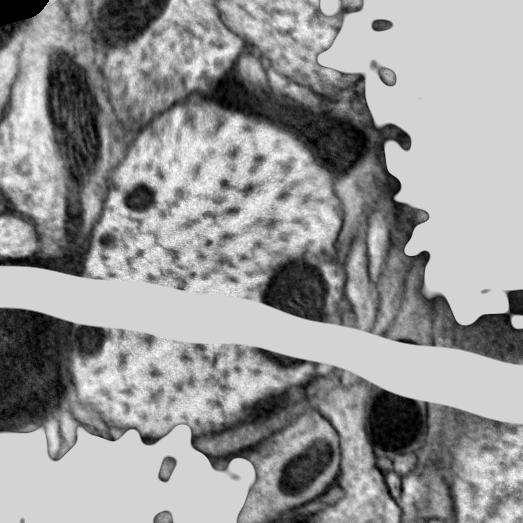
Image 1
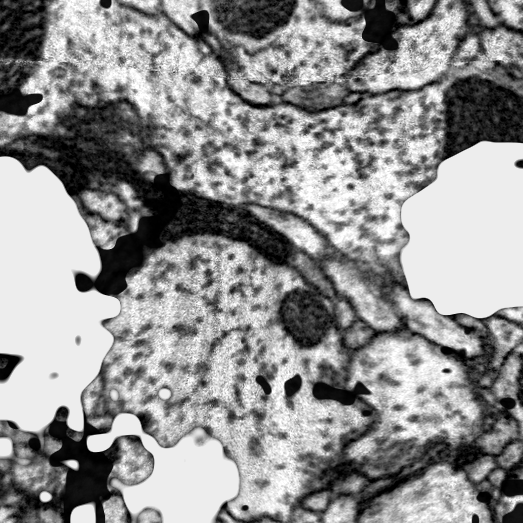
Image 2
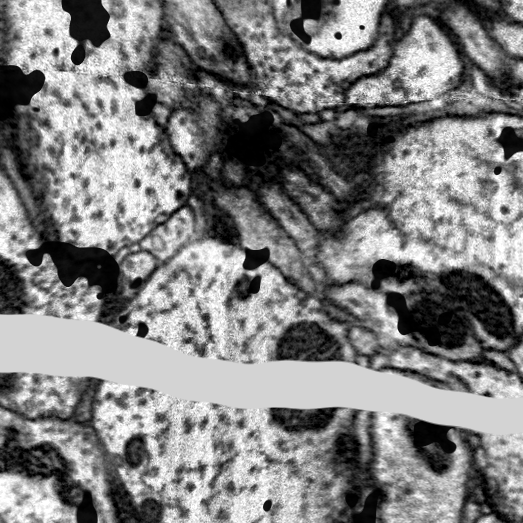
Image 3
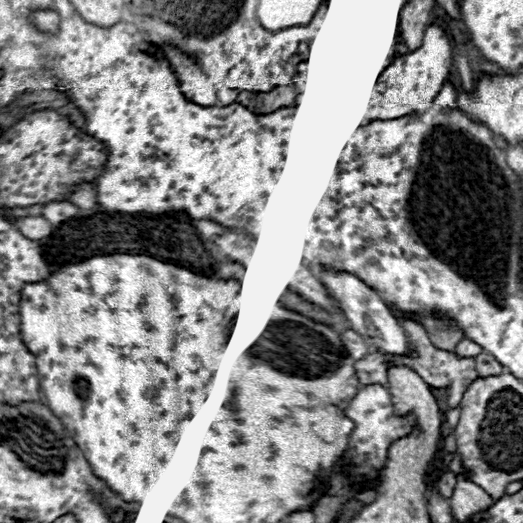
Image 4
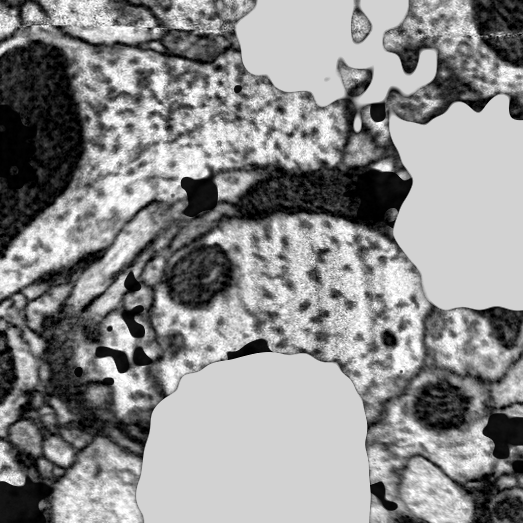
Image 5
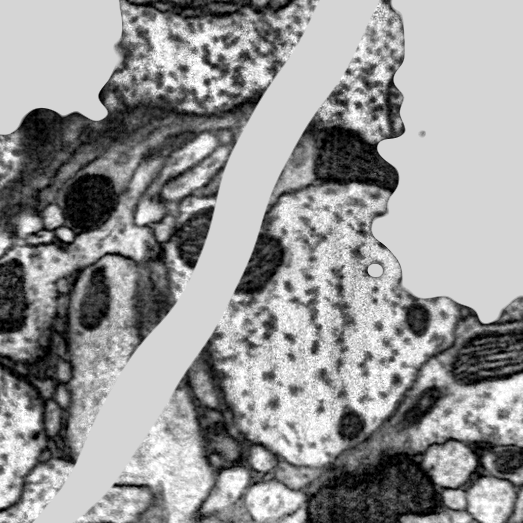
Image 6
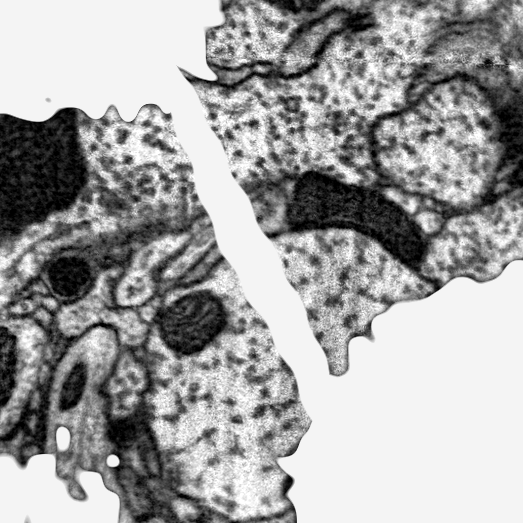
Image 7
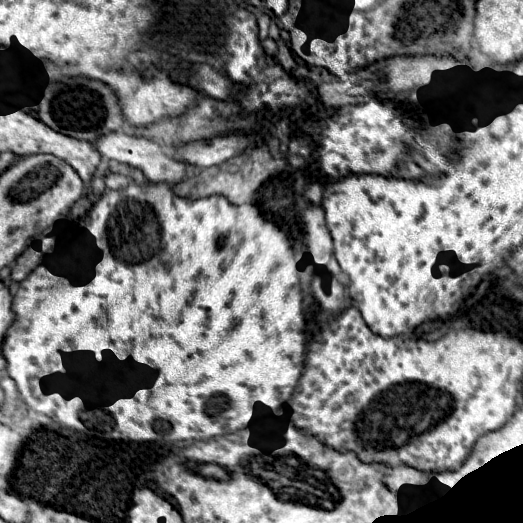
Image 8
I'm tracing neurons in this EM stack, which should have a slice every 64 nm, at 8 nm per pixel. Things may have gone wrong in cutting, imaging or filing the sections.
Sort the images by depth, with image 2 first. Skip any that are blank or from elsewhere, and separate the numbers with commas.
2, 5, 4, 7, 6, 1, 8, 3

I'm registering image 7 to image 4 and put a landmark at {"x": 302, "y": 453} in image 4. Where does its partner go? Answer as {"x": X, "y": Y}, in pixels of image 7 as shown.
{"x": 185, "y": 432}

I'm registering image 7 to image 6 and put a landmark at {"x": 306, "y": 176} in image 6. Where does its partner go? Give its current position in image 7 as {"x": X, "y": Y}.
{"x": 283, "y": 215}

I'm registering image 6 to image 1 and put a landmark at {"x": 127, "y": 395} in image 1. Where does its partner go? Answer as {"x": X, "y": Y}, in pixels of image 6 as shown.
{"x": 289, "y": 430}

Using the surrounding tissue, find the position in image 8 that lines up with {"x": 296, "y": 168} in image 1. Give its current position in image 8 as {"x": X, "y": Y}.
{"x": 251, "y": 249}

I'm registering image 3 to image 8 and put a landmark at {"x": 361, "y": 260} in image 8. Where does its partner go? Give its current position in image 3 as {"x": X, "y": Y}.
{"x": 129, "y": 221}

